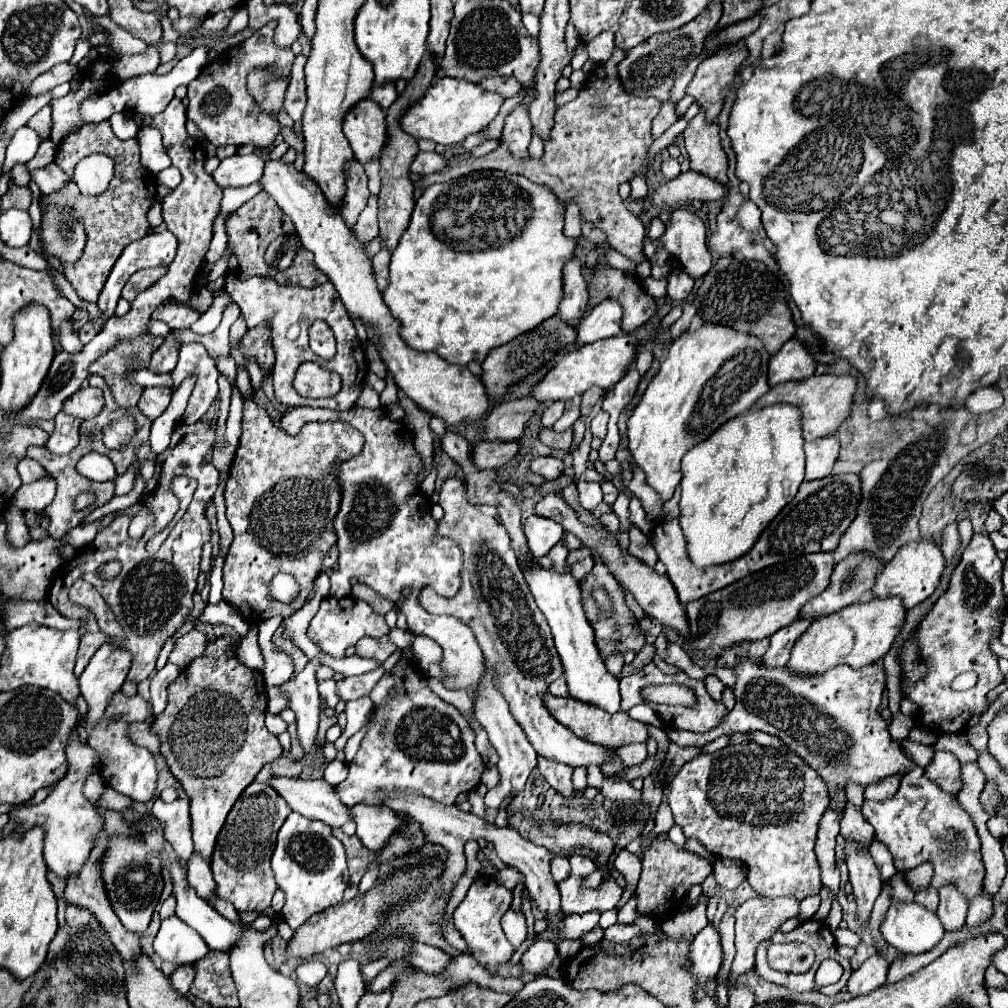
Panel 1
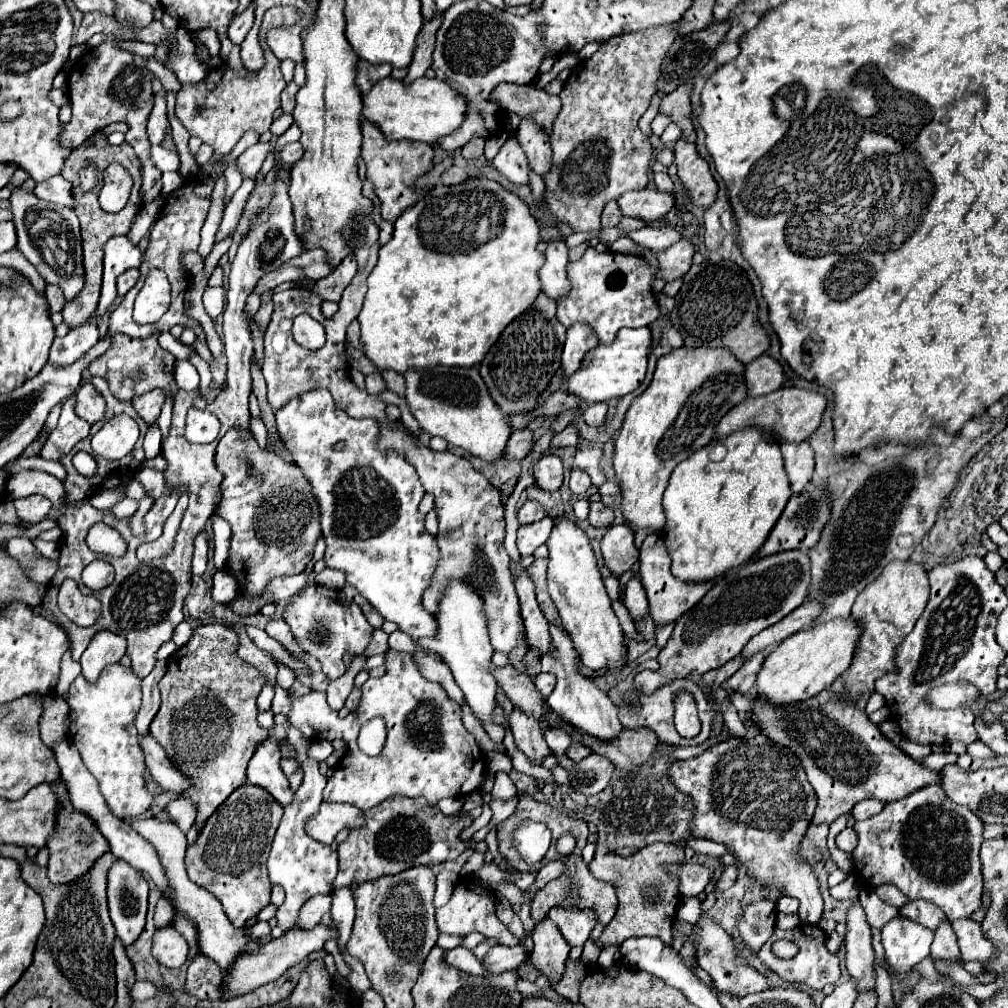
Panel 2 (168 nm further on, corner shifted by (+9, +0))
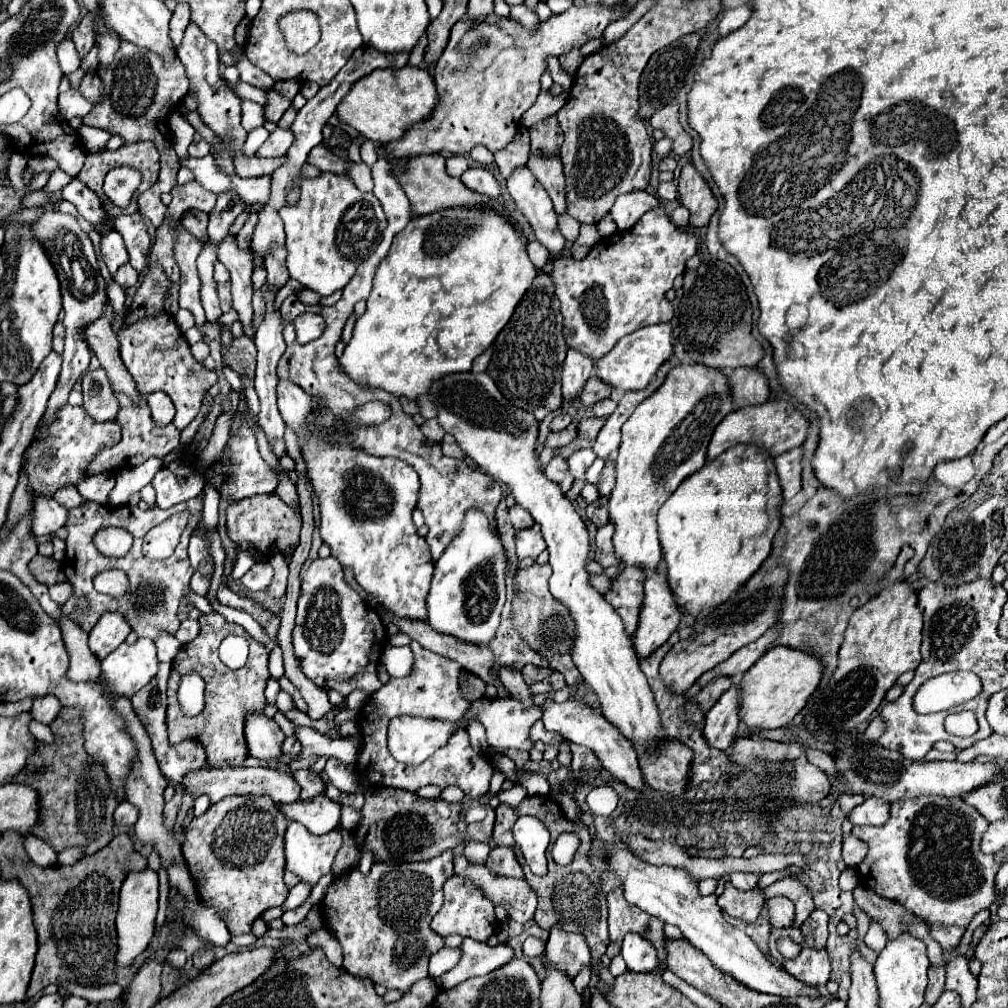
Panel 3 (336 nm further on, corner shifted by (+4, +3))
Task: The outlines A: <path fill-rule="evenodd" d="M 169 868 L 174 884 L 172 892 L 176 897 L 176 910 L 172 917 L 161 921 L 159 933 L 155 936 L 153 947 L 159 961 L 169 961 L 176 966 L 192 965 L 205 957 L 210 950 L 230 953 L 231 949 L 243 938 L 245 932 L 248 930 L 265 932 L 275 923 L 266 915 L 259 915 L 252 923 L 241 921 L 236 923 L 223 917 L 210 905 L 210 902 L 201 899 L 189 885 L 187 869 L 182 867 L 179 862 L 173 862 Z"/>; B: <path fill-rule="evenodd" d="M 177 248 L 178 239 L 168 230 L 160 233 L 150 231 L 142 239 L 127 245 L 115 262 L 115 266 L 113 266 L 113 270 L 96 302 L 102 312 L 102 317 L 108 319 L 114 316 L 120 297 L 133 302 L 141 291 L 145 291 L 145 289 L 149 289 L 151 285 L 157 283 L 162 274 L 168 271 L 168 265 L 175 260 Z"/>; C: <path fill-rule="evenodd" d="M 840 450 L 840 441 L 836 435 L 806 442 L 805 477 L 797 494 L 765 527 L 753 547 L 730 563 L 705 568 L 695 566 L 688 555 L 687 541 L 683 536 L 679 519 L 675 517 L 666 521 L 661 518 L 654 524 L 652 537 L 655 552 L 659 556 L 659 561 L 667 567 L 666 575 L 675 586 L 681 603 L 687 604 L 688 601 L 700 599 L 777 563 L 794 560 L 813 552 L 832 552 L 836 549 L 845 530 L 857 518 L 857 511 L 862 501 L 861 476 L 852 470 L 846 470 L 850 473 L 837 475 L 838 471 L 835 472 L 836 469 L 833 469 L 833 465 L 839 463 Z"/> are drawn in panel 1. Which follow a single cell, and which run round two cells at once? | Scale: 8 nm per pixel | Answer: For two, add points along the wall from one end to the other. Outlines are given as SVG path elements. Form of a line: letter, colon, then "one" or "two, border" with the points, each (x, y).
A: two, border (175, 913), (201, 938), (209, 950)
B: two, border (167, 266), (159, 265), (140, 268), (124, 283), (119, 294), (120, 296)
C: two, border (835, 472), (824, 477), (804, 480)

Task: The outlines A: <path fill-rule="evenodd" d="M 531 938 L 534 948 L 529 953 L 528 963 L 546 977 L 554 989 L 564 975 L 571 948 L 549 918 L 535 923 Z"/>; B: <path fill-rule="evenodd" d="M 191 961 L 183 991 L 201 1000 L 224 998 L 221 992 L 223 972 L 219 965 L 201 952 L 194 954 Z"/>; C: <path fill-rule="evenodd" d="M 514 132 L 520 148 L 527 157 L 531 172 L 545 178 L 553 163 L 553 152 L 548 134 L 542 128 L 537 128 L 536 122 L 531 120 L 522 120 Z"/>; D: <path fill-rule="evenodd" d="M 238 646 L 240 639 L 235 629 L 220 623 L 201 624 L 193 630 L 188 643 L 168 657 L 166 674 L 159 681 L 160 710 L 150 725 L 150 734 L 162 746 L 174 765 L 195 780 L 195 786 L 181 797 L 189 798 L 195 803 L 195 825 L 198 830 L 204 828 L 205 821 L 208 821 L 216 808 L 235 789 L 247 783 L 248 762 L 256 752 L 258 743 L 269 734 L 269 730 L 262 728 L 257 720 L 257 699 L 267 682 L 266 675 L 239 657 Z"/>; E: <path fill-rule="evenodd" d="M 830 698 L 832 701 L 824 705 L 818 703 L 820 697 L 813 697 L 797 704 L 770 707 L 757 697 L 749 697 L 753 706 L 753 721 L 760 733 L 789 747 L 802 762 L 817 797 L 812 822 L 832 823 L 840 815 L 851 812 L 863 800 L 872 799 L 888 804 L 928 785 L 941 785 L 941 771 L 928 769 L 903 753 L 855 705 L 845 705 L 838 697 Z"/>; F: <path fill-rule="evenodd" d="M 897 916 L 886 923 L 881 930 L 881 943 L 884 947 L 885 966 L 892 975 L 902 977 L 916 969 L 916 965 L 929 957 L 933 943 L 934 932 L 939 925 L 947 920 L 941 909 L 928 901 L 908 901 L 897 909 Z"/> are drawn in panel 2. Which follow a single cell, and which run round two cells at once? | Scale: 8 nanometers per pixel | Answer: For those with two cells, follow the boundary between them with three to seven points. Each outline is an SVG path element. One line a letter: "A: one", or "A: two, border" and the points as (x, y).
A: one
B: one
C: one
D: one
E: one
F: two, border (898, 915), (911, 919), (933, 932)

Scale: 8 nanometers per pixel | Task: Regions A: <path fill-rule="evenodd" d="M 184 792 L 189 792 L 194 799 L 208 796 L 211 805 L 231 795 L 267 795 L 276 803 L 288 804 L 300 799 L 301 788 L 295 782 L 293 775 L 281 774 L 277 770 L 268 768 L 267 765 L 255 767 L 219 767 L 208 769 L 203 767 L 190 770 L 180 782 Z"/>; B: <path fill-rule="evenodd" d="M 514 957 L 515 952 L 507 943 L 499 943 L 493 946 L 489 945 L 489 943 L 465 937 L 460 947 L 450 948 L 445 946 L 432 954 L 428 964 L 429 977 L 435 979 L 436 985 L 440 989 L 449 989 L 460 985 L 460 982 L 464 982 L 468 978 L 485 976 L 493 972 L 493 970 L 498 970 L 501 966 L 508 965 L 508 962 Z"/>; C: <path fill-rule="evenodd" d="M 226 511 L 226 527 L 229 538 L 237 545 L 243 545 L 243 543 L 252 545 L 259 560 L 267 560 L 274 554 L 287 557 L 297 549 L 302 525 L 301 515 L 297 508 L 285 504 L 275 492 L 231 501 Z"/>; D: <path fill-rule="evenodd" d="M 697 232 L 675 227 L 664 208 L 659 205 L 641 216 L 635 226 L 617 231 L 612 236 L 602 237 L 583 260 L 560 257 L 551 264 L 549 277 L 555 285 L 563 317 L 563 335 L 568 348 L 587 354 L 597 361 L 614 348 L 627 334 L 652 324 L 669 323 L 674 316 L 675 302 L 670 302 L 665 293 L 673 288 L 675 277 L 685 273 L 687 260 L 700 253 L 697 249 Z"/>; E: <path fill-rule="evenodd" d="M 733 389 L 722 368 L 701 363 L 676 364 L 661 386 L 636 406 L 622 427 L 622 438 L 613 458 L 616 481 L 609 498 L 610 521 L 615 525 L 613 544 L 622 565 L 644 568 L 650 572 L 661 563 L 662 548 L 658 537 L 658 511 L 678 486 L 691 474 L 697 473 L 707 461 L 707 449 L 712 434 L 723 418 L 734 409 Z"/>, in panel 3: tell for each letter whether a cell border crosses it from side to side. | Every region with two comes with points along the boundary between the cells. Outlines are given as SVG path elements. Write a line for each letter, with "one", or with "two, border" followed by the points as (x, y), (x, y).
A: one
B: two, border (460, 946), (461, 955), (456, 964), (435, 979)
C: one
D: one
E: one

